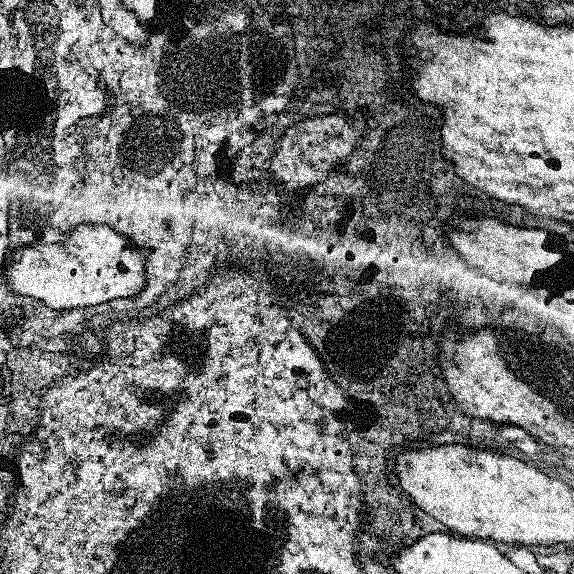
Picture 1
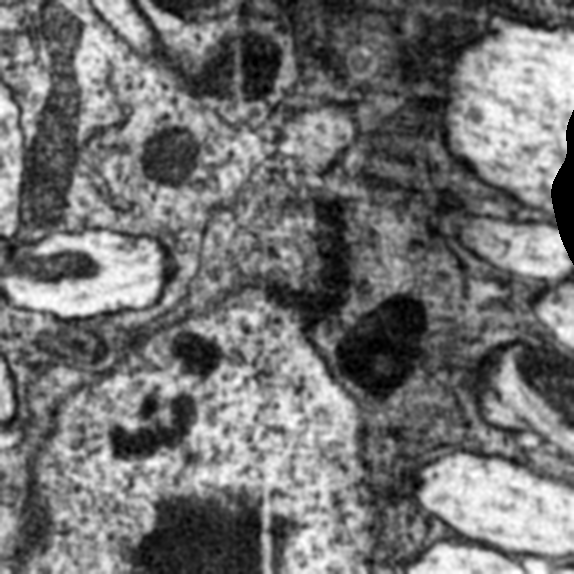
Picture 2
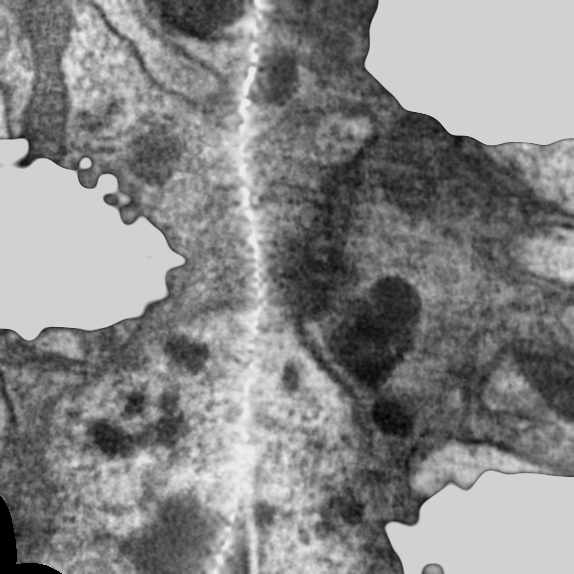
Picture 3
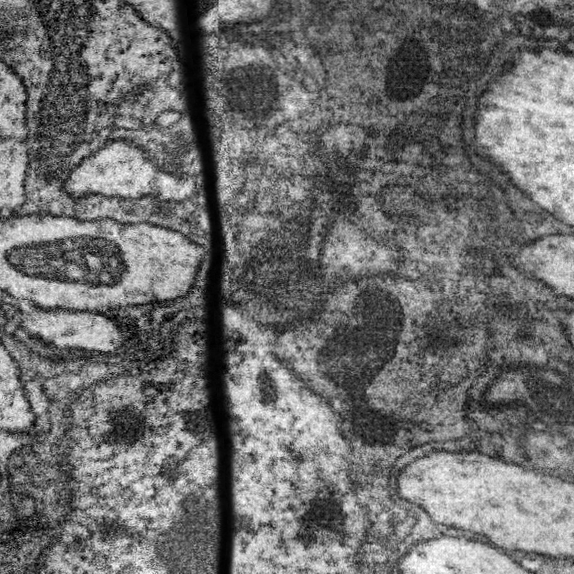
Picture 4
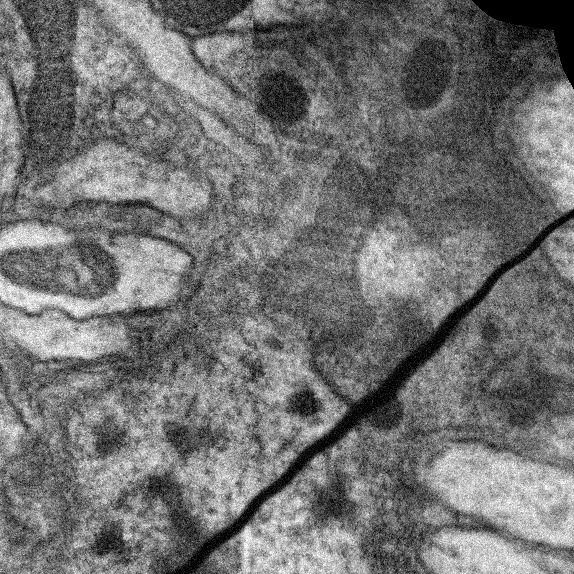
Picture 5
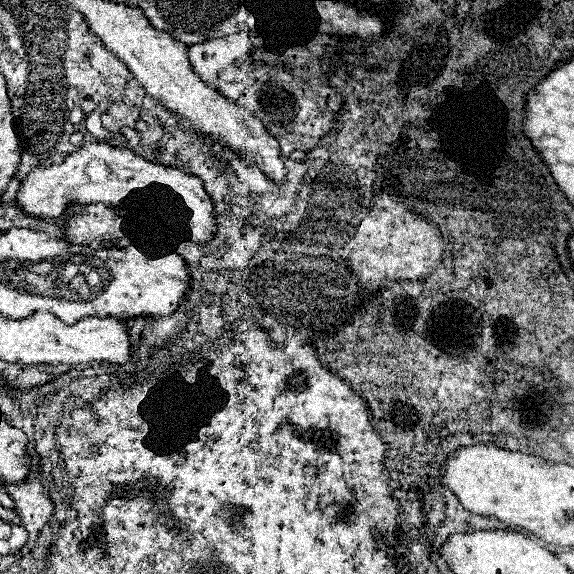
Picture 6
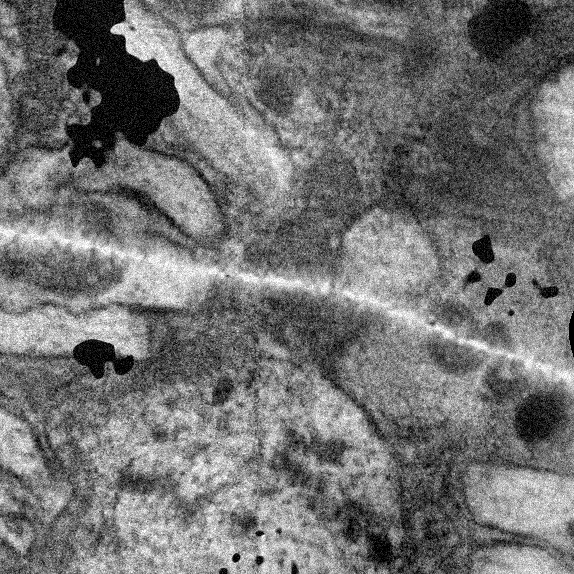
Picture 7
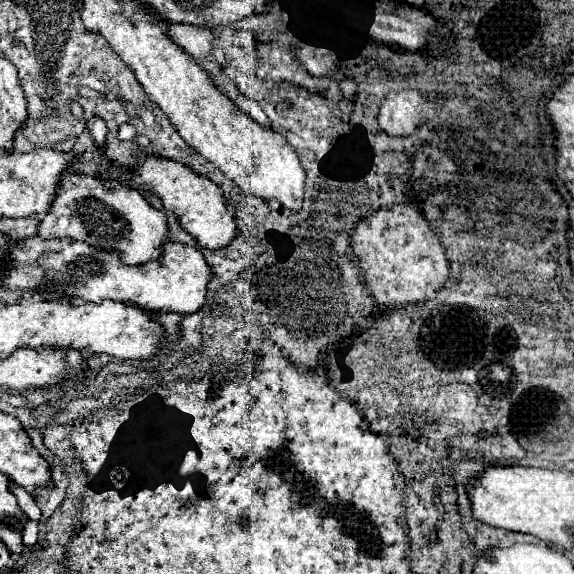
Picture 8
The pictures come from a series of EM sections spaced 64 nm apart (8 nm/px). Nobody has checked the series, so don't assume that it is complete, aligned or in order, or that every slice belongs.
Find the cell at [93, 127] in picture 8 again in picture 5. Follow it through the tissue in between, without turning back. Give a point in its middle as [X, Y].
[109, 173]

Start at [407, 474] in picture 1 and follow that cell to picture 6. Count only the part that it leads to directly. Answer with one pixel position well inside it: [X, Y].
[564, 505]

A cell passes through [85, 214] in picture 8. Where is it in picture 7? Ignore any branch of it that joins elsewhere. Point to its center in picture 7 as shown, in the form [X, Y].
[109, 217]

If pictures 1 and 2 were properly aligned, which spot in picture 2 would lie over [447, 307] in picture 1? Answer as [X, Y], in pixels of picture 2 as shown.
[455, 314]

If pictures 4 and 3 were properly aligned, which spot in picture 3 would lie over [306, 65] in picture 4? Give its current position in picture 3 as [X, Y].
[321, 56]

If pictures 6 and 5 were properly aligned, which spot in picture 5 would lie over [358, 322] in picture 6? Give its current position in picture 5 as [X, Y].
[369, 348]

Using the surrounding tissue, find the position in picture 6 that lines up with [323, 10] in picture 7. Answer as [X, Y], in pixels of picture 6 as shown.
[326, 21]

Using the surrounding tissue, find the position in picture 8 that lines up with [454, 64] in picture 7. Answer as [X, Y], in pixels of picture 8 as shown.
[461, 66]

